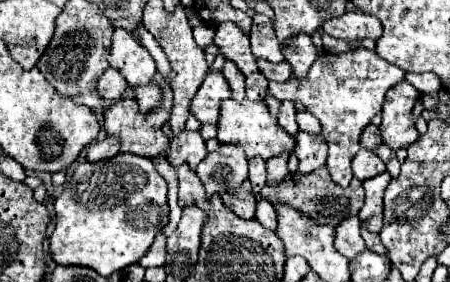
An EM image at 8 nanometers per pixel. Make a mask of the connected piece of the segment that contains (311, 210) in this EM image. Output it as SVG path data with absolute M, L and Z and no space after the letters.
M325 166L313 170L313 174L291 172L279 184L265 184L263 190L259 192L259 196L269 200L271 204L293 206L297 212L307 214L313 222L327 224L327 226L333 226L333 228L337 228L347 216L357 216L363 202L365 202L365 192L363 192L363 186L361 186L361 182L357 178L353 178L347 188L341 188L331 180Z

